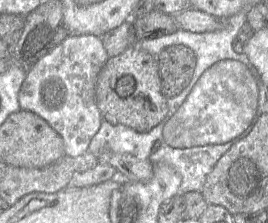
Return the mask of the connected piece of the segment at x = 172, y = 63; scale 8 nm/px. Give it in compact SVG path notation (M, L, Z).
M176 44L162 50L156 58L162 94L166 99L178 96L193 78L197 64L194 51Z

